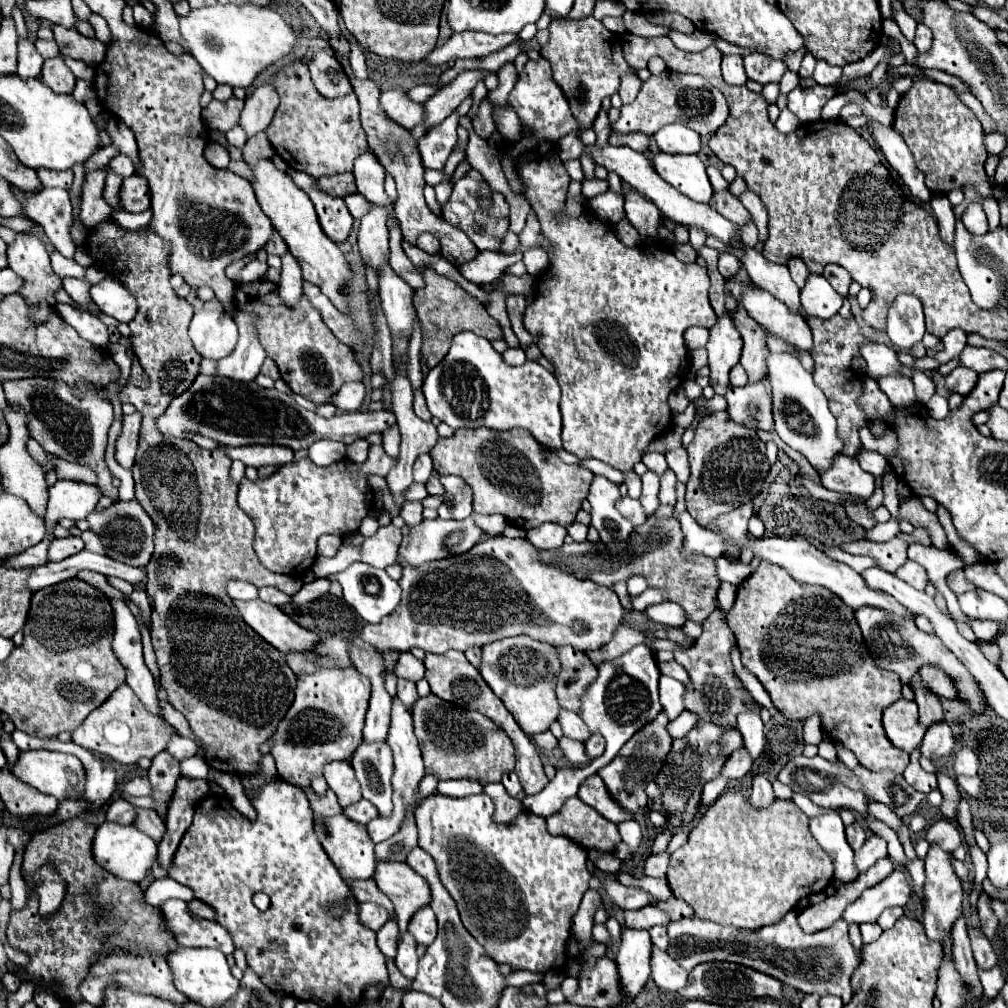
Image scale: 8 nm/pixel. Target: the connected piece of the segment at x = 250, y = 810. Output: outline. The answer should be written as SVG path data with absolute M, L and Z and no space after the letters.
M218 772L218 774L210 774L208 780L216 782L218 786L224 788L226 796L230 798L230 802L236 806L236 810L238 810L240 814L244 814L244 816L250 818L250 820L256 818L256 810L254 810L254 806L250 804L250 800L246 798L246 794L244 794L244 786L242 786L242 782L240 782L238 776Z

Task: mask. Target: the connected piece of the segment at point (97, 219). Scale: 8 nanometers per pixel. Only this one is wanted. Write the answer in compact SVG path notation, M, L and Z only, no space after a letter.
M104 168L86 174L84 186L82 186L82 224L86 228L96 228L102 220L108 220L112 214L112 208L106 204L102 198L102 188L104 188Z

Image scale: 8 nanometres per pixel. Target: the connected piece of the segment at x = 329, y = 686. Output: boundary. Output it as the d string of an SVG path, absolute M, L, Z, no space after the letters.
M318 668L318 672L312 674L298 674L296 684L296 698L278 724L278 730L274 732L272 740L272 756L276 758L278 774L294 784L294 786L310 786L310 776L322 776L322 766L334 760L350 760L358 744L362 742L362 728L364 728L364 716L368 710L368 698L370 698L370 682L366 676L358 674L354 668Z

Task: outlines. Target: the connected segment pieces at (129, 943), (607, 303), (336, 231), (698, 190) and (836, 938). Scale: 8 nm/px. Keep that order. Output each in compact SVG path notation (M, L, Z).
M82 818L66 820L46 830L34 832L24 852L24 872L34 874L36 868L52 860L52 864L68 884L68 894L62 902L62 908L50 918L42 918L38 914L38 898L32 894L22 910L10 914L6 930L8 944L30 956L30 962L24 966L26 972L34 980L60 982L66 992L66 1002L82 1000L78 984L88 974L90 966L98 962L98 954L108 954L112 950L130 950L164 956L176 948L174 936L160 928L160 910L144 902L144 892L140 890L140 886L112 876L94 862L94 832L96 826Z
M556 150L548 152L544 160L522 164L522 180L526 180L526 198L542 224L542 236L552 242L552 250L548 252L550 266L546 276L538 280L532 306L526 308L524 328L538 338L536 346L552 362L554 376L562 390L560 412L564 450L582 460L602 460L622 472L632 470L632 466L640 462L642 450L672 428L668 394L688 376L684 332L690 326L714 326L716 314L708 302L708 272L696 262L680 262L670 250L660 246L624 246L614 230L590 212L584 212L578 218L566 218L562 208L570 176Z
M288 168L286 172L296 182L296 186L300 186L310 196L310 200L312 200L318 216L320 216L320 226L326 232L326 236L334 242L344 242L348 238L352 222L354 222L344 200L334 198L334 196L326 196L324 192L320 192L314 186L314 178L306 176L304 172L298 172L292 168Z
M650 152L648 156L654 160L654 170L658 176L662 176L662 180L678 192L690 196L694 202L710 202L712 186L706 176L706 166L698 156L664 152Z
M788 912L778 924L762 926L758 930L738 930L730 926L704 922L698 918L684 918L680 922L668 922L666 930L668 930L668 940L670 940L670 946L668 946L670 956L678 964L682 964L682 968L686 968L688 972L700 962L736 960L736 964L750 966L758 972L770 974L782 984L794 986L802 992L820 994L820 996L834 994L842 998L842 1002L846 1004L852 1000L850 978L860 964L860 950L856 950L850 944L848 924L842 918L834 922L830 928L814 932L814 934L802 932L802 928L796 922L794 912Z

